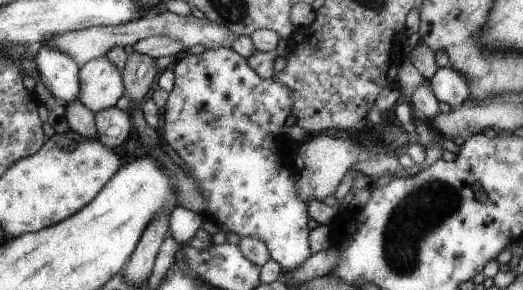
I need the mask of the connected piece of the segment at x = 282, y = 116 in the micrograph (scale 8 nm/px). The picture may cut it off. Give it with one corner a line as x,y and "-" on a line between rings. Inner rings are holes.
231,47
206,49
199,55
189,55
178,59
172,66
175,85
169,92
165,108
162,110
164,125
160,130
164,145
172,148
190,168
190,176
203,192
206,201
202,215
208,220
222,224
222,230
235,232
240,237
261,238
268,247
271,258
286,271
296,270
310,260
310,240
308,240
308,206
294,188
294,176
298,170
292,160
286,158
289,150
299,152
299,147
290,138
280,138
280,128
287,122
293,110
291,89
274,78
261,77
248,60
234,52

